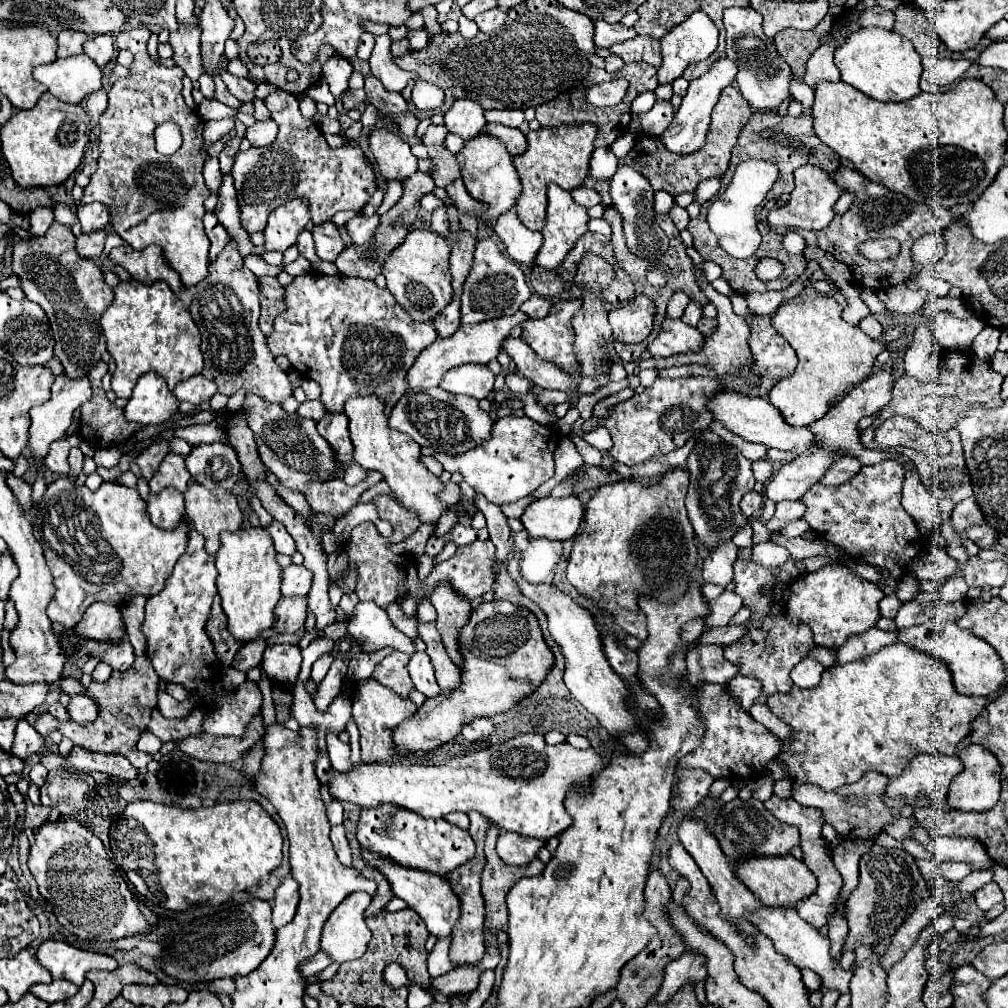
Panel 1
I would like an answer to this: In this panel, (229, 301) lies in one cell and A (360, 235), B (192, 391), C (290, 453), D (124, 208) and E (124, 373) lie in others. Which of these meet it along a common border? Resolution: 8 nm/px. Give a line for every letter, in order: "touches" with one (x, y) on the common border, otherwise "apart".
A: apart
B: touches (210, 379)
C: touches (264, 399)
D: touches (206, 276)
E: touches (200, 338)

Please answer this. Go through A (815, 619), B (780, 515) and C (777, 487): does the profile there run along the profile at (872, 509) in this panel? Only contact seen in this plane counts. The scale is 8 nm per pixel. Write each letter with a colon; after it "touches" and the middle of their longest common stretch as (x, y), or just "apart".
A: touches (881, 589)
B: touches (804, 507)
C: touches (808, 488)

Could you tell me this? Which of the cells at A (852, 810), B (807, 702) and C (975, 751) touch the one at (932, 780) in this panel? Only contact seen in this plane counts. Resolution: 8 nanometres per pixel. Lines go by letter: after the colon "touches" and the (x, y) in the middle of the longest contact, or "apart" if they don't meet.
A: touches (886, 784)
B: touches (916, 755)
C: touches (955, 777)

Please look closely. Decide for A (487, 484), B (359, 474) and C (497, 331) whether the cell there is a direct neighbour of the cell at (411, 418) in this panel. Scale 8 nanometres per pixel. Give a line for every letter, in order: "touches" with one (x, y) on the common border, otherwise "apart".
A: touches (469, 449)
B: apart
C: touches (423, 389)

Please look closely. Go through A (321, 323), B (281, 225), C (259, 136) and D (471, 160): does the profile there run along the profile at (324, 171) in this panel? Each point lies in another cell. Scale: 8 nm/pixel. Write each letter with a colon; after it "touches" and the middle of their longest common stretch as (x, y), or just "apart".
A: apart
B: touches (286, 202)
C: touches (276, 135)
D: apart

